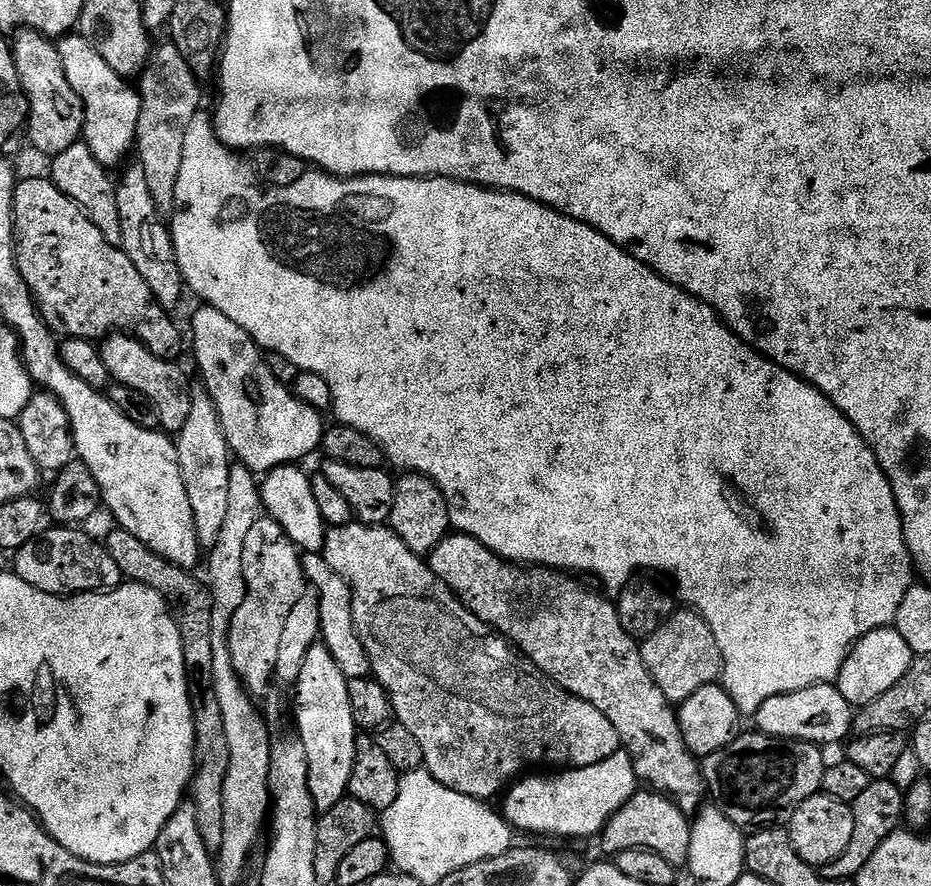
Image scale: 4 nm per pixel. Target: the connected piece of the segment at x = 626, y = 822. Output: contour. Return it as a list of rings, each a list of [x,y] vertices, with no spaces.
[[[651,790],[637,791],[635,796],[631,796],[622,810],[618,810],[612,816],[612,821],[604,827],[602,835],[599,837],[598,843],[604,852],[615,854],[622,850],[650,850],[654,854],[660,854],[662,858],[677,870],[683,869],[688,862],[690,854],[690,834],[692,826],[689,817],[681,811],[680,807],[667,796]]]

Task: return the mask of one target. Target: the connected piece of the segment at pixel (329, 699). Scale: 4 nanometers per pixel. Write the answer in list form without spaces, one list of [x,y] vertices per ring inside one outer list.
[[[323,642],[310,646],[306,662],[302,662],[302,674],[294,685],[296,691],[296,728],[300,741],[306,746],[310,794],[314,798],[317,813],[328,812],[348,796],[350,774],[354,770],[358,729],[354,722],[354,710],[350,710],[348,679],[342,674],[334,654],[326,650]]]

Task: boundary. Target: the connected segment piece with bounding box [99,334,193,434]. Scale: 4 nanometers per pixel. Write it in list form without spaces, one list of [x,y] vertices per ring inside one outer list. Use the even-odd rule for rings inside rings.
[[[127,334],[109,335],[99,345],[99,350],[102,362],[106,362],[109,377],[117,384],[138,390],[138,394],[151,400],[157,413],[162,417],[162,428],[165,433],[180,433],[182,426],[186,426],[186,418],[190,414],[193,393],[188,392],[188,376],[179,368],[179,363],[150,354],[150,350],[141,340]]]

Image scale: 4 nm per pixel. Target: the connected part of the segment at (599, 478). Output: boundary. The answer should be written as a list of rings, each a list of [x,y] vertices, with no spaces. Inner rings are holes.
[[[198,114],[198,115],[196,115],[196,117],[195,117],[195,118],[194,118],[194,122],[190,122],[190,126],[186,126],[186,142],[185,142],[185,144],[184,144],[184,145],[183,145],[183,146],[182,146],[182,168],[181,168],[181,169],[180,169],[180,170],[178,170],[178,184],[177,184],[177,186],[176,186],[176,189],[175,189],[175,190],[174,190],[174,202],[175,202],[175,203],[176,203],[176,207],[175,207],[175,209],[174,209],[174,211],[173,211],[173,212],[172,212],[172,213],[171,213],[171,216],[170,216],[170,231],[171,231],[171,233],[172,233],[172,241],[173,241],[173,242],[174,242],[174,250],[175,250],[175,251],[176,251],[176,257],[177,257],[177,258],[178,258],[178,266],[179,266],[179,267],[180,267],[180,273],[182,273],[182,274],[183,274],[183,276],[184,276],[184,283],[185,283],[185,285],[186,285],[186,288],[187,288],[187,291],[188,291],[188,292],[189,292],[189,293],[191,293],[191,295],[192,295],[192,292],[193,292],[193,294],[194,294],[194,295],[196,295],[196,296],[197,296],[197,298],[198,298],[198,299],[200,299],[200,302],[203,302],[203,303],[204,303],[204,304],[205,304],[205,305],[207,305],[207,307],[210,307],[210,308],[213,308],[213,309],[214,309],[214,310],[222,310],[222,314],[226,314],[226,318],[230,318],[230,322],[234,322],[234,323],[236,323],[236,325],[237,325],[237,326],[242,326],[242,330],[246,330],[246,334],[250,334],[250,338],[251,338],[251,339],[252,339],[252,340],[253,340],[253,342],[254,342],[254,343],[255,343],[255,344],[257,344],[257,346],[258,346],[258,347],[259,347],[259,348],[261,348],[261,349],[262,349],[262,350],[263,350],[263,351],[264,351],[264,352],[265,352],[265,353],[269,353],[269,352],[277,352],[277,353],[278,353],[278,354],[282,354],[282,358],[290,358],[290,362],[294,362],[294,366],[295,366],[295,367],[296,367],[296,369],[297,369],[297,370],[299,370],[299,371],[300,371],[300,372],[309,372],[309,373],[310,373],[310,374],[318,374],[318,378],[323,378],[323,380],[324,380],[324,381],[325,381],[325,382],[326,382],[326,386],[330,386],[330,394],[331,394],[331,395],[332,395],[332,407],[331,407],[331,411],[332,411],[332,412],[333,412],[333,413],[335,413],[335,412],[336,412],[336,416],[337,416],[337,417],[336,417],[336,418],[335,418],[335,419],[336,419],[336,420],[337,420],[337,421],[339,421],[339,423],[341,423],[341,424],[344,424],[344,425],[345,425],[345,426],[346,426],[346,427],[348,427],[348,428],[353,428],[353,429],[354,429],[354,430],[362,430],[362,434],[366,434],[366,435],[367,435],[367,436],[369,436],[369,437],[370,437],[370,438],[371,438],[371,440],[373,440],[373,441],[374,441],[374,442],[375,442],[375,443],[376,443],[376,445],[378,445],[378,447],[379,447],[379,448],[381,448],[381,450],[383,450],[383,452],[384,452],[384,459],[385,459],[385,461],[387,461],[387,463],[388,463],[388,464],[389,464],[389,465],[390,465],[390,464],[391,464],[391,463],[392,463],[392,464],[393,464],[393,466],[394,466],[394,467],[396,467],[396,468],[401,468],[401,469],[400,469],[400,470],[399,470],[399,471],[400,471],[400,472],[401,472],[401,473],[404,473],[404,474],[407,474],[407,473],[410,473],[410,472],[418,472],[418,473],[420,473],[420,475],[421,475],[421,476],[428,476],[428,477],[430,477],[430,479],[431,479],[431,480],[433,480],[433,481],[434,481],[434,482],[435,482],[435,483],[436,483],[436,485],[437,485],[437,486],[438,486],[438,490],[442,490],[442,494],[443,494],[443,495],[444,495],[444,497],[445,497],[445,498],[446,498],[446,502],[447,502],[447,503],[448,503],[448,513],[449,513],[449,514],[450,514],[450,518],[451,518],[451,519],[452,519],[452,528],[453,528],[453,529],[455,529],[455,531],[456,531],[456,532],[457,532],[457,533],[460,533],[460,534],[463,534],[463,535],[466,535],[466,536],[472,536],[472,537],[474,537],[474,538],[475,538],[475,540],[477,540],[477,541],[478,541],[478,542],[482,542],[482,546],[486,546],[486,547],[487,547],[487,548],[488,548],[488,549],[490,549],[490,550],[491,550],[491,552],[492,552],[492,553],[494,553],[494,554],[495,554],[495,556],[501,556],[501,557],[502,557],[502,559],[504,559],[504,560],[507,560],[507,561],[509,561],[509,562],[511,562],[511,563],[513,563],[513,564],[515,564],[515,565],[517,565],[517,566],[543,566],[543,567],[545,567],[545,568],[550,568],[550,569],[553,569],[553,570],[555,570],[555,571],[558,571],[558,572],[563,572],[563,573],[565,573],[565,574],[579,574],[579,575],[580,575],[580,576],[581,576],[581,577],[584,577],[584,576],[597,576],[597,578],[598,578],[598,579],[600,579],[600,580],[601,580],[601,582],[602,582],[602,583],[604,583],[604,588],[605,588],[605,589],[604,589],[604,588],[603,588],[603,591],[604,591],[604,592],[605,592],[605,593],[608,593],[608,594],[619,594],[619,592],[620,592],[620,591],[622,591],[622,589],[623,589],[623,588],[625,588],[625,586],[626,586],[626,585],[628,585],[628,584],[629,584],[629,582],[630,582],[630,581],[631,581],[631,580],[632,580],[632,579],[633,579],[633,577],[635,577],[635,576],[636,576],[636,575],[637,575],[637,574],[640,574],[640,573],[644,573],[644,574],[652,574],[652,573],[648,573],[648,572],[661,572],[661,574],[662,574],[662,575],[664,575],[664,576],[669,576],[669,578],[670,578],[670,579],[672,579],[672,584],[673,584],[673,586],[674,586],[674,587],[676,587],[676,592],[677,592],[677,593],[676,593],[676,592],[675,592],[675,595],[676,595],[676,596],[677,596],[677,597],[678,597],[678,600],[679,600],[679,596],[678,596],[678,595],[680,595],[680,600],[681,600],[681,602],[682,602],[682,603],[684,603],[684,604],[681,604],[681,605],[684,605],[684,606],[691,606],[691,607],[692,607],[692,608],[693,608],[693,609],[694,609],[694,611],[696,611],[696,613],[698,613],[698,615],[700,615],[700,617],[701,617],[701,618],[703,618],[703,620],[705,620],[705,621],[706,621],[706,623],[707,623],[707,624],[708,624],[708,625],[709,625],[709,626],[710,626],[710,630],[714,630],[714,642],[718,642],[718,650],[719,650],[719,651],[720,651],[720,656],[721,656],[721,658],[722,658],[722,659],[724,659],[724,667],[723,667],[723,669],[722,669],[722,687],[724,687],[724,689],[726,689],[726,690],[727,690],[727,691],[728,691],[728,693],[730,693],[730,694],[731,694],[731,695],[732,695],[732,697],[733,697],[733,698],[734,698],[734,702],[735,702],[735,703],[736,703],[736,705],[737,705],[737,706],[738,706],[738,710],[739,710],[739,711],[740,711],[740,713],[741,713],[741,714],[748,714],[748,712],[749,712],[749,714],[755,714],[755,713],[756,713],[756,712],[757,712],[757,711],[759,711],[759,709],[760,709],[760,707],[761,707],[761,706],[762,706],[762,702],[766,702],[766,698],[774,698],[774,697],[775,697],[775,696],[777,696],[777,695],[778,695],[778,694],[786,694],[786,693],[787,693],[787,692],[793,692],[793,691],[794,691],[794,690],[802,690],[802,689],[803,689],[803,688],[809,688],[809,687],[810,687],[810,686],[814,686],[814,685],[815,685],[815,684],[831,684],[831,683],[833,683],[833,681],[835,681],[835,678],[836,678],[836,675],[837,675],[837,674],[838,674],[838,673],[839,673],[839,672],[840,672],[840,667],[841,667],[841,666],[842,666],[842,662],[846,662],[846,658],[847,658],[847,657],[848,657],[848,651],[849,651],[849,650],[850,650],[850,649],[852,649],[852,647],[853,647],[853,646],[854,646],[854,645],[856,645],[856,644],[857,644],[857,642],[859,642],[859,641],[860,641],[860,640],[861,640],[861,639],[862,639],[862,637],[864,637],[864,636],[865,636],[865,635],[866,635],[866,634],[870,634],[870,633],[871,633],[871,632],[873,632],[873,631],[874,631],[874,630],[878,630],[878,629],[879,629],[879,628],[886,628],[886,627],[889,627],[889,626],[892,626],[892,625],[895,625],[895,623],[896,623],[896,615],[897,615],[897,614],[898,614],[898,606],[902,606],[902,598],[906,598],[906,594],[907,594],[907,593],[908,593],[908,590],[909,590],[909,588],[911,588],[911,587],[913,587],[913,584],[914,584],[914,565],[913,565],[913,563],[912,563],[912,552],[911,552],[911,551],[910,551],[910,550],[909,550],[909,548],[908,548],[908,543],[907,543],[907,542],[906,542],[906,538],[905,538],[905,537],[904,537],[904,520],[903,520],[903,519],[902,519],[902,517],[901,517],[901,516],[900,516],[900,511],[899,511],[899,510],[898,510],[898,506],[897,506],[897,505],[896,505],[896,499],[895,499],[895,498],[894,498],[894,490],[893,490],[893,489],[892,489],[892,487],[891,487],[891,486],[890,486],[890,482],[889,482],[889,481],[888,481],[888,479],[887,479],[887,478],[886,478],[886,474],[885,474],[885,473],[884,473],[884,471],[883,471],[883,470],[882,470],[882,466],[881,466],[881,465],[880,465],[880,463],[879,463],[879,462],[878,462],[878,458],[877,458],[877,457],[876,457],[876,456],[875,456],[875,455],[874,455],[874,453],[872,453],[872,451],[870,451],[870,450],[869,450],[869,449],[868,449],[868,446],[867,446],[867,444],[865,444],[865,442],[864,442],[864,440],[863,440],[863,438],[862,438],[862,437],[860,437],[860,435],[859,435],[859,434],[858,434],[858,430],[854,430],[854,426],[853,426],[853,425],[852,425],[852,424],[851,424],[851,422],[849,422],[849,421],[848,421],[848,419],[846,419],[846,417],[845,417],[845,416],[844,416],[844,415],[843,415],[843,414],[841,414],[841,412],[840,412],[840,411],[839,411],[839,410],[838,410],[838,409],[836,409],[836,408],[835,408],[835,406],[833,406],[833,405],[832,405],[832,403],[830,403],[830,401],[828,401],[828,400],[827,400],[827,399],[826,399],[826,398],[825,398],[825,397],[824,397],[824,395],[822,395],[822,393],[821,393],[821,392],[819,392],[819,390],[817,390],[817,388],[815,388],[815,386],[814,386],[814,385],[812,385],[812,384],[808,384],[808,383],[806,383],[806,382],[805,382],[805,380],[804,380],[804,379],[802,379],[802,378],[801,378],[801,377],[800,377],[800,376],[795,376],[795,375],[794,375],[794,373],[792,373],[792,372],[787,372],[787,371],[786,371],[786,370],[785,370],[785,368],[783,368],[783,367],[782,367],[782,366],[778,366],[778,365],[777,365],[777,364],[775,364],[775,363],[774,363],[774,361],[773,361],[773,360],[768,360],[768,359],[766,359],[766,358],[765,358],[765,357],[764,357],[764,356],[762,356],[762,355],[760,355],[760,353],[758,353],[758,352],[756,352],[756,351],[754,351],[754,350],[753,350],[753,348],[751,348],[751,346],[749,346],[749,345],[748,345],[748,344],[745,344],[745,343],[744,343],[744,341],[742,341],[742,340],[740,340],[740,339],[739,339],[739,338],[738,338],[738,337],[737,337],[737,336],[733,336],[733,335],[732,335],[732,332],[731,332],[731,330],[730,330],[730,329],[729,329],[729,328],[728,328],[728,325],[727,325],[727,324],[725,324],[725,323],[724,323],[724,321],[723,321],[723,320],[721,320],[721,319],[720,319],[720,317],[719,317],[719,316],[717,316],[717,315],[716,315],[716,311],[714,311],[714,309],[712,309],[712,307],[710,307],[710,305],[708,305],[708,304],[701,304],[701,303],[700,303],[700,299],[699,299],[699,298],[697,298],[697,297],[696,297],[696,296],[691,296],[691,295],[690,295],[690,293],[688,293],[688,292],[684,292],[684,291],[683,291],[683,290],[681,290],[681,288],[679,288],[679,287],[678,287],[678,286],[674,286],[674,285],[673,285],[673,284],[672,284],[672,283],[670,283],[670,282],[669,282],[669,281],[668,281],[668,280],[663,280],[663,279],[662,279],[662,278],[661,278],[661,277],[660,277],[660,275],[659,275],[659,274],[658,274],[658,273],[657,273],[657,272],[654,272],[654,271],[652,271],[652,269],[650,269],[650,268],[648,268],[648,267],[646,267],[646,265],[645,265],[645,264],[643,264],[643,263],[642,263],[642,262],[638,262],[638,261],[637,261],[637,260],[635,260],[635,259],[634,259],[634,258],[633,258],[633,257],[632,257],[632,256],[631,256],[631,254],[630,254],[630,253],[628,253],[628,252],[626,252],[626,251],[624,251],[624,249],[623,249],[623,248],[620,248],[620,247],[618,247],[618,245],[616,245],[616,244],[615,244],[615,242],[613,242],[613,240],[611,240],[611,239],[610,239],[610,238],[606,238],[606,237],[605,237],[605,236],[603,236],[603,234],[602,234],[602,233],[600,233],[600,232],[599,232],[599,231],[598,231],[598,230],[594,230],[594,229],[593,229],[593,228],[592,228],[592,227],[591,227],[591,226],[590,226],[590,225],[588,225],[588,224],[583,224],[583,223],[582,223],[582,222],[578,222],[578,221],[577,221],[577,220],[571,220],[571,219],[570,219],[570,218],[569,218],[569,216],[564,216],[564,215],[563,215],[563,214],[561,214],[561,212],[555,212],[555,211],[554,211],[554,209],[553,209],[553,208],[546,208],[546,207],[544,207],[544,205],[542,205],[542,204],[540,204],[540,203],[538,203],[538,202],[537,202],[537,201],[536,201],[536,200],[532,200],[532,199],[531,199],[531,198],[530,198],[530,197],[529,197],[529,196],[523,196],[523,195],[522,195],[522,194],[518,194],[518,193],[517,193],[517,192],[501,192],[501,191],[499,191],[499,190],[497,190],[497,189],[494,189],[494,188],[481,188],[481,187],[480,187],[480,185],[479,185],[479,184],[467,184],[467,183],[466,183],[466,182],[462,182],[462,181],[461,181],[461,180],[447,180],[447,179],[446,179],[446,178],[442,178],[442,177],[441,177],[441,176],[430,176],[430,177],[426,177],[426,176],[354,176],[354,177],[351,177],[351,178],[341,178],[341,177],[339,177],[339,176],[330,176],[330,175],[328,175],[328,173],[327,173],[327,172],[322,172],[322,171],[319,171],[319,170],[308,170],[308,171],[305,171],[305,174],[304,174],[304,176],[303,176],[303,177],[302,177],[302,178],[298,178],[298,182],[294,182],[294,186],[282,186],[282,187],[281,187],[281,188],[270,188],[270,187],[268,187],[268,185],[267,185],[267,184],[265,184],[265,183],[263,183],[263,182],[262,182],[262,181],[261,181],[261,179],[260,179],[260,177],[259,177],[259,175],[258,175],[258,173],[257,173],[257,171],[256,171],[256,169],[255,169],[255,167],[253,167],[253,165],[252,165],[252,164],[251,164],[251,163],[249,163],[249,161],[248,161],[248,164],[247,164],[247,162],[246,162],[246,161],[244,161],[244,160],[243,160],[243,158],[242,158],[242,157],[240,157],[240,156],[243,156],[243,155],[241,155],[241,153],[240,153],[240,152],[239,152],[239,151],[236,151],[236,150],[233,150],[233,149],[230,149],[230,148],[228,148],[228,147],[226,147],[226,146],[225,146],[225,144],[223,144],[223,142],[222,142],[222,141],[220,141],[220,139],[218,139],[218,137],[217,137],[217,136],[216,136],[216,129],[215,129],[215,127],[214,127],[214,124],[213,124],[213,121],[212,121],[212,120],[211,120],[211,119],[209,119],[209,117],[208,117],[208,120],[207,120],[207,118],[206,118],[206,117],[204,117],[204,114]],[[758,524],[760,524],[760,526],[766,526],[766,528],[772,528],[772,532],[771,532],[771,533],[768,533],[768,534],[758,534]]]

